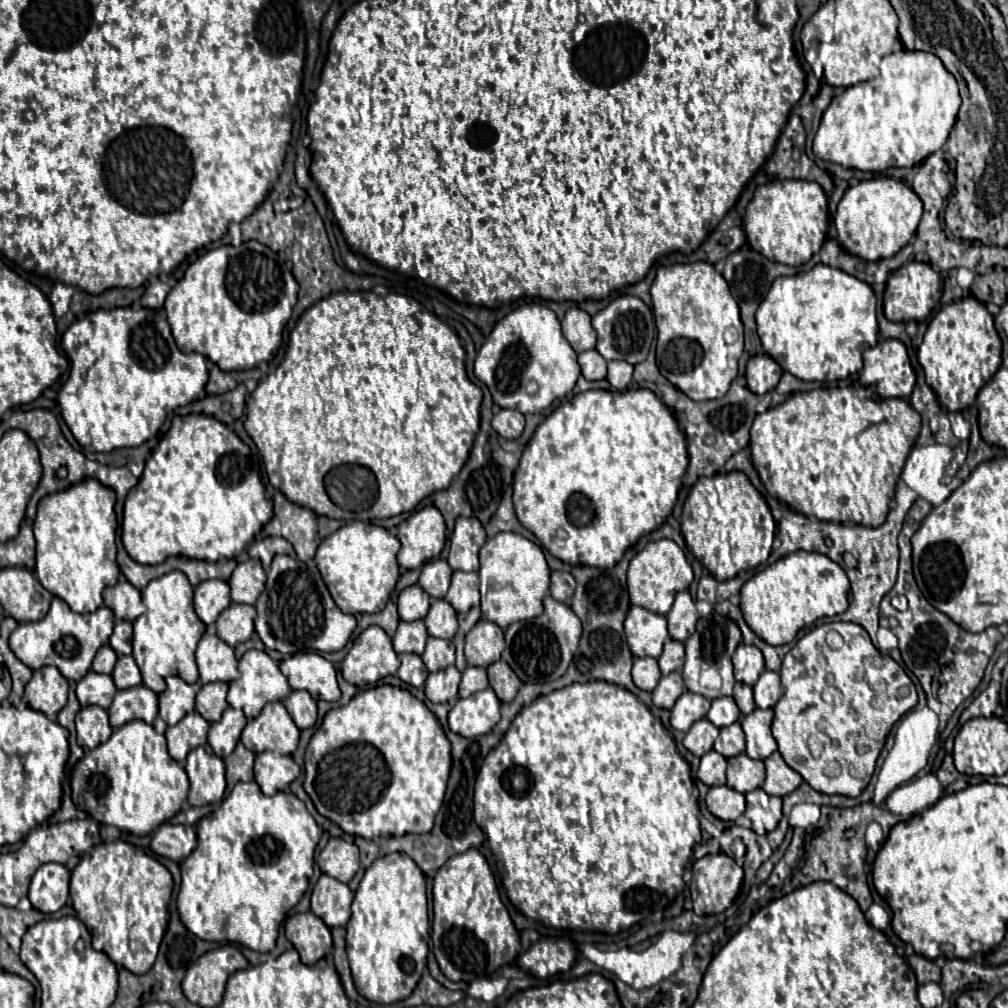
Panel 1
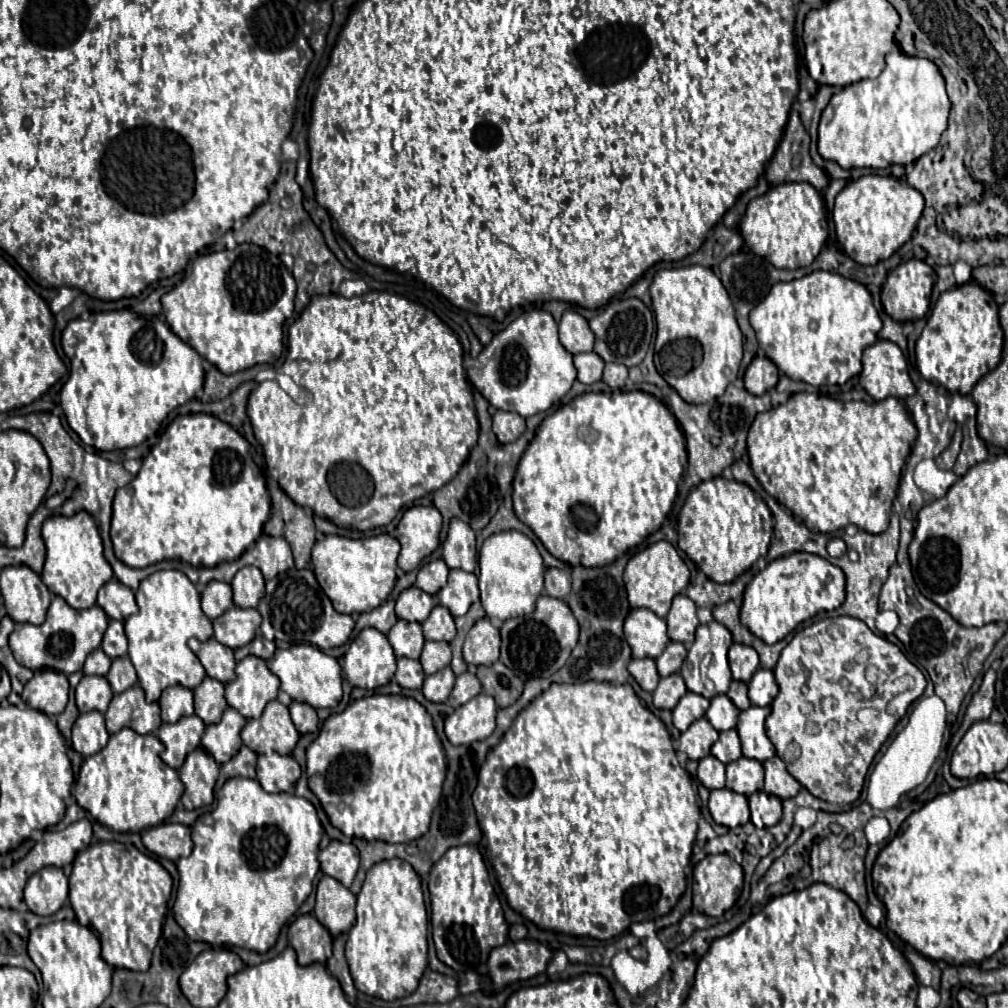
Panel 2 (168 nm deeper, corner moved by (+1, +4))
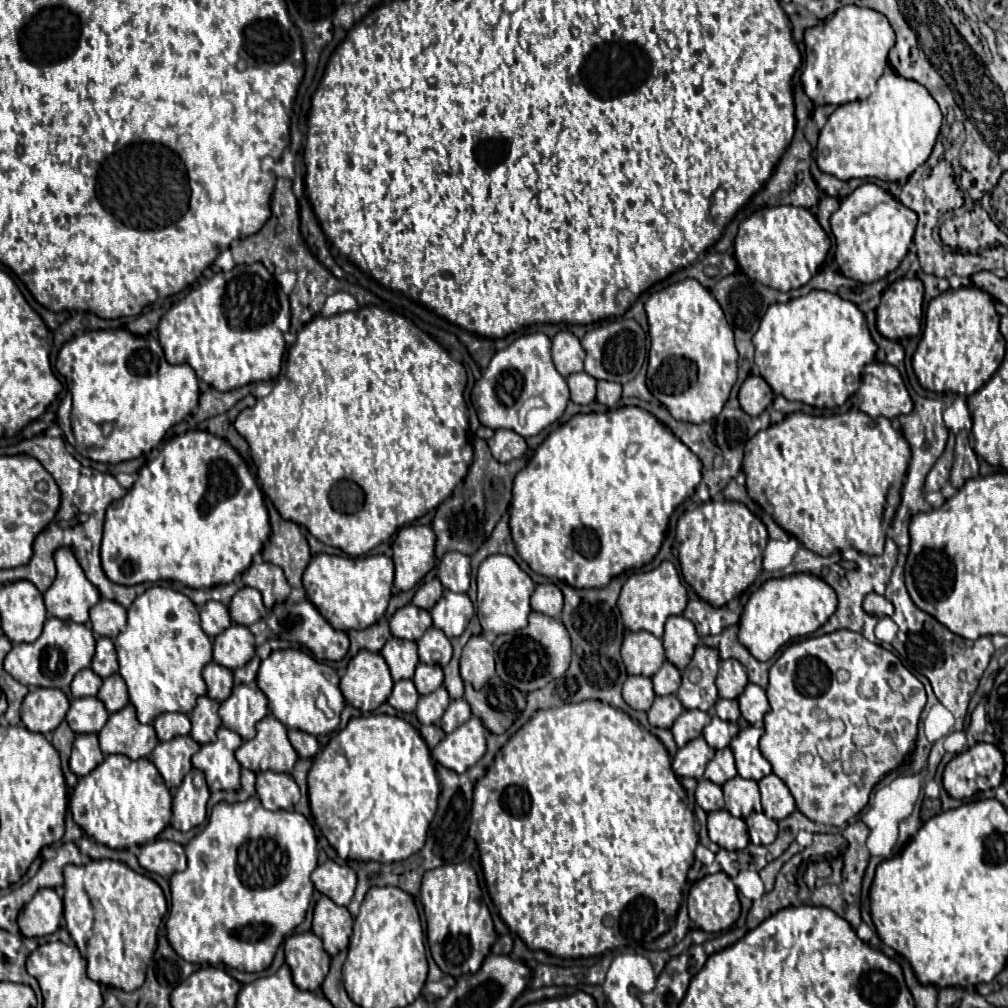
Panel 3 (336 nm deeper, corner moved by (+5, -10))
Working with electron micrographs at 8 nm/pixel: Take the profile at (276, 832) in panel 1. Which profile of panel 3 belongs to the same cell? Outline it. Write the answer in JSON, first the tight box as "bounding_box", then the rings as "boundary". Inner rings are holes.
{"bounding_box":[166,797,318,973],"boundary":[[[252,797],[244,803],[218,803],[212,807],[210,819],[206,823],[206,827],[190,839],[190,843],[186,845],[186,857],[188,857],[188,867],[182,873],[174,873],[170,877],[170,891],[172,891],[172,905],[170,905],[170,917],[166,921],[166,933],[168,933],[168,941],[172,945],[172,949],[190,963],[206,963],[206,965],[228,965],[234,967],[238,971],[248,971],[248,973],[260,973],[264,969],[270,967],[274,953],[278,949],[278,945],[304,921],[306,911],[310,907],[312,901],[312,893],[314,893],[314,885],[310,881],[310,873],[316,869],[318,865],[318,849],[317,837],[314,835],[312,825],[308,823],[308,819],[296,811],[268,811],[262,807],[260,799]]]}

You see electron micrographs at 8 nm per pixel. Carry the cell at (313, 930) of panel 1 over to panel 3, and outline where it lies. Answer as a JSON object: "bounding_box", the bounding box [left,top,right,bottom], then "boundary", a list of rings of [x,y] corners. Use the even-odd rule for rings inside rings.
{"bounding_box":[284,931,330,991],"boundary":[[[312,931],[302,935],[290,935],[284,941],[284,953],[286,963],[292,969],[294,985],[302,991],[318,991],[330,965],[324,963],[324,971],[320,967],[324,957],[322,939],[316,937]]]}

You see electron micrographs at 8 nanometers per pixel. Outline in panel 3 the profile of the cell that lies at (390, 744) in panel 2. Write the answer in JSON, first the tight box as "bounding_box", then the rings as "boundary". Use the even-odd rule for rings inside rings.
{"bounding_box":[308,715,440,863],"boundary":[[[392,715],[350,719],[308,773],[308,799],[316,825],[338,857],[350,861],[394,863],[420,851],[436,813],[440,783],[422,735]]]}

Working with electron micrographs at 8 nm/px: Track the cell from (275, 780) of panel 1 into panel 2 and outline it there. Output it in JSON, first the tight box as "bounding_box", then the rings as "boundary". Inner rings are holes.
{"bounding_box":[258,753,302,793],"boundary":[[[264,753],[258,755],[258,781],[268,793],[294,793],[294,785],[302,773],[300,765],[292,755],[280,753]]]}

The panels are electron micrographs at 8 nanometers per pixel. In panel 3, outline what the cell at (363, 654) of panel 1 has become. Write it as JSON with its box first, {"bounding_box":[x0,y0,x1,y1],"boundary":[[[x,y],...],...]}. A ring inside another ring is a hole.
{"bounding_box":[340,651,392,711],"boundary":[[[360,651],[346,667],[340,689],[346,703],[360,711],[378,709],[392,693],[392,677],[380,653]]]}

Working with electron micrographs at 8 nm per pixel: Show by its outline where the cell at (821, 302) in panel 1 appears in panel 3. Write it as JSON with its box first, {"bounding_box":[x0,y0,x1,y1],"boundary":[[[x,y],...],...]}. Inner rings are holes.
{"bounding_box":[752,291,878,409],"boundary":[[[812,291],[806,297],[768,307],[756,335],[752,337],[752,343],[755,347],[754,362],[772,391],[776,395],[784,395],[788,401],[802,401],[804,405],[818,409],[834,409],[844,405],[846,399],[856,393],[862,369],[874,361],[878,349],[870,337],[862,311],[854,303],[828,291]]]}

